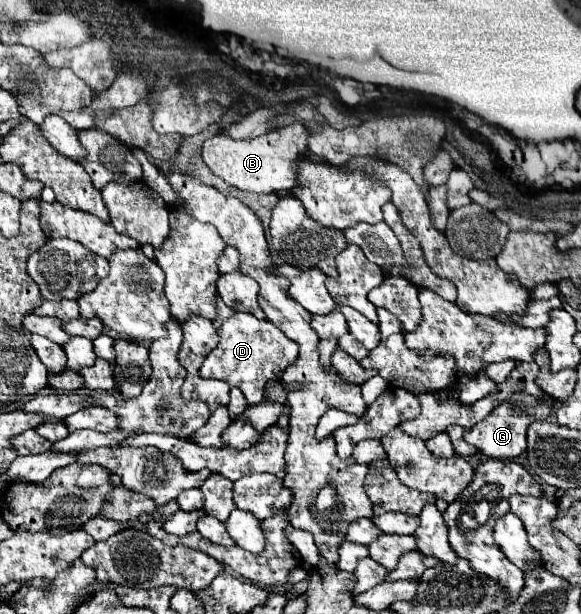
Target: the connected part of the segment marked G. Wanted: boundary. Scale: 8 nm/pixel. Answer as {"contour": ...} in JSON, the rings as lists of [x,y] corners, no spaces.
{"contour":[[[525,392],[521,394],[513,394],[509,398],[519,398],[515,402],[501,402],[485,420],[477,422],[477,426],[473,426],[467,434],[465,434],[465,442],[469,442],[471,446],[475,446],[481,454],[485,454],[487,458],[497,458],[497,460],[513,460],[517,456],[521,456],[527,448],[527,428],[531,422],[535,420],[543,420],[551,414],[551,406],[553,400],[537,400]]]}

